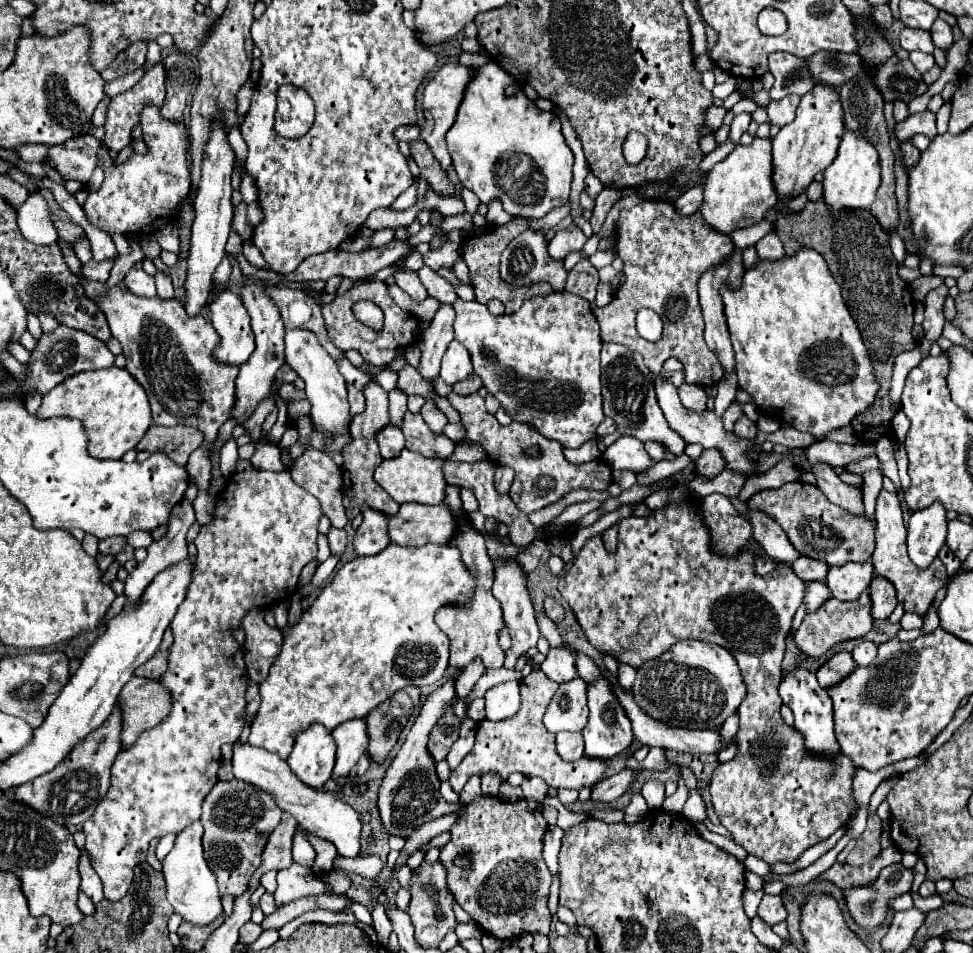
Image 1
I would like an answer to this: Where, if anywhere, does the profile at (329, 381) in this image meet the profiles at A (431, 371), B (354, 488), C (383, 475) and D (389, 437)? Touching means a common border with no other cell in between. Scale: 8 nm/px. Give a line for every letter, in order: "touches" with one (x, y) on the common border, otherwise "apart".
A: apart
B: touches (349, 434)
C: apart
D: apart

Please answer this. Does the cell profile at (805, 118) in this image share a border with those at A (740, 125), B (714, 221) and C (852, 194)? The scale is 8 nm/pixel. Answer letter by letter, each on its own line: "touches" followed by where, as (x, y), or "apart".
A: apart
B: touches (771, 171)
C: touches (836, 152)

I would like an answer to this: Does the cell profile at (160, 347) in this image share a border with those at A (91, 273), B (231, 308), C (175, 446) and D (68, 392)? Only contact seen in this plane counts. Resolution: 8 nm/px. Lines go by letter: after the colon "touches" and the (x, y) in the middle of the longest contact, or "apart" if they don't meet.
A: touches (110, 270)
B: touches (218, 345)
C: touches (200, 445)
D: touches (143, 390)

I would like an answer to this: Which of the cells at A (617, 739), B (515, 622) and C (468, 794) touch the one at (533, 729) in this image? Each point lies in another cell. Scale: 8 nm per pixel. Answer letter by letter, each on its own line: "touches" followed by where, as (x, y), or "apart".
A: touches (593, 758)
B: apart
C: touches (467, 781)

